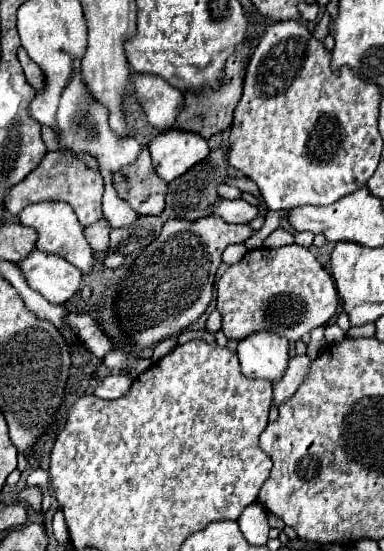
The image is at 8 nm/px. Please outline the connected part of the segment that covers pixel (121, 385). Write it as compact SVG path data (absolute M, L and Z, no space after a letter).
M113 374L113 376L103 378L103 382L95 388L95 394L105 400L115 400L115 398L125 396L131 390L131 384L133 384L133 380L129 376Z

